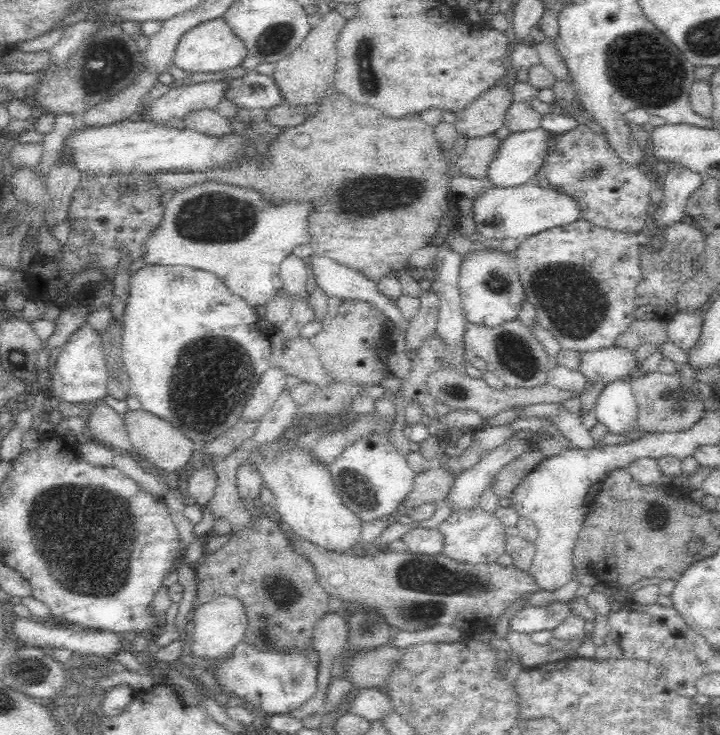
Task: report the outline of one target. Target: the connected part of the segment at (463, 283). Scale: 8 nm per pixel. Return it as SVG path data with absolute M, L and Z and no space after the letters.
M472 253L463 260L459 278L460 306L467 323L494 328L505 322L518 321L518 312L527 300L525 288L513 263L500 253Z

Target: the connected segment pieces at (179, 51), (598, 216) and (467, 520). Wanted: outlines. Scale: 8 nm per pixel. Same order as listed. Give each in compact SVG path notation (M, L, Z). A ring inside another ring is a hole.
M224 17L212 18L193 26L179 40L173 56L173 64L187 72L220 72L241 65L247 56L247 46L234 34Z
M586 125L564 133L556 144L556 152L550 154L534 181L576 196L584 204L584 218L598 226L627 233L638 233L646 227L654 178L624 162L607 143L606 136L594 133Z
M479 506L455 509L438 525L445 544L445 554L458 558L460 562L494 562L505 553L505 526L494 516Z

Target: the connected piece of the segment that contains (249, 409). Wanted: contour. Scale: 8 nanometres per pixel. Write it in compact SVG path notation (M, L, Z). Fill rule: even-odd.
M278 367L267 368L260 376L253 390L253 396L246 403L243 420L260 419L271 410L271 406L286 386L287 374Z

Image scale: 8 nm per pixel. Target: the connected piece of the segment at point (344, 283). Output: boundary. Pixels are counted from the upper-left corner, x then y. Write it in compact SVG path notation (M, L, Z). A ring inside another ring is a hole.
M312 254L311 261L317 284L329 296L362 300L387 316L398 330L404 332L409 327L409 322L402 317L397 299L386 294L378 286L378 282L372 281L360 272L326 257Z

